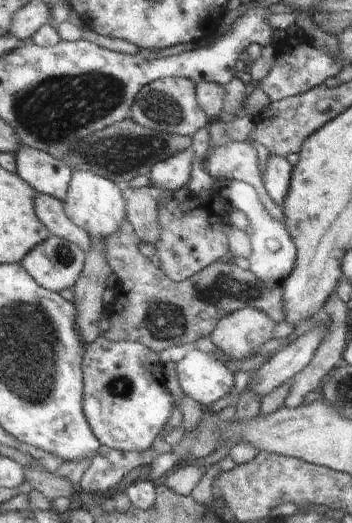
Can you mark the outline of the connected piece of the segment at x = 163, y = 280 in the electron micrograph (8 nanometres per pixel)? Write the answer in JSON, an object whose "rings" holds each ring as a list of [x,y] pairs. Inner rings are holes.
{"rings":[[[127,220],[117,233],[103,242],[109,267],[117,276],[117,284],[113,286],[114,301],[108,309],[110,327],[102,334],[108,340],[138,341],[157,353],[170,346],[182,346],[208,337],[223,316],[246,307],[261,310],[276,323],[287,318],[283,283],[269,287],[252,271],[243,270],[227,258],[176,282],[142,255],[138,249],[140,242]]]}

